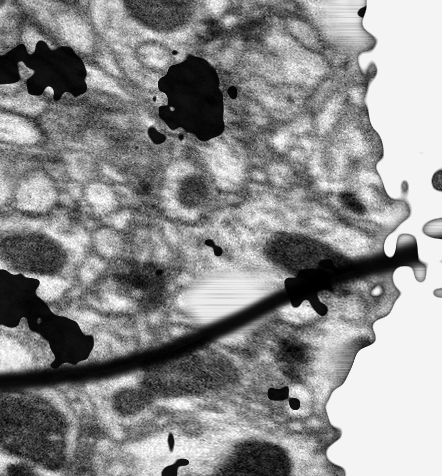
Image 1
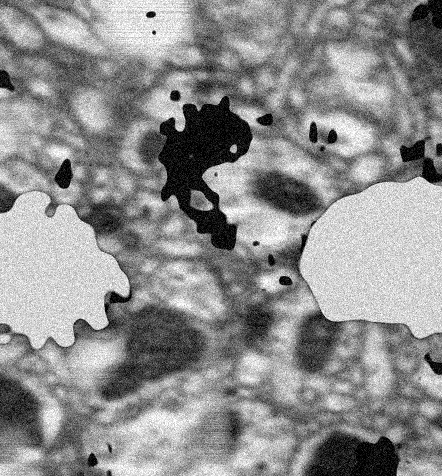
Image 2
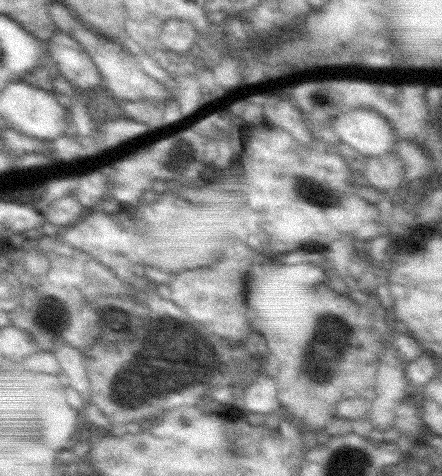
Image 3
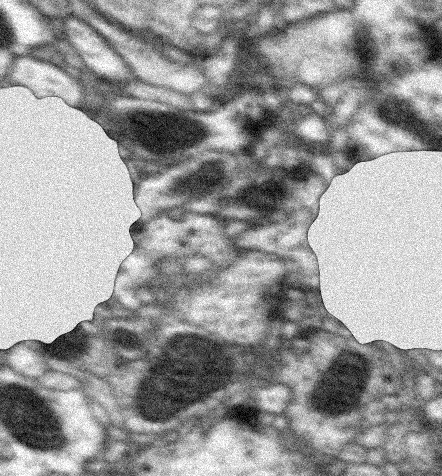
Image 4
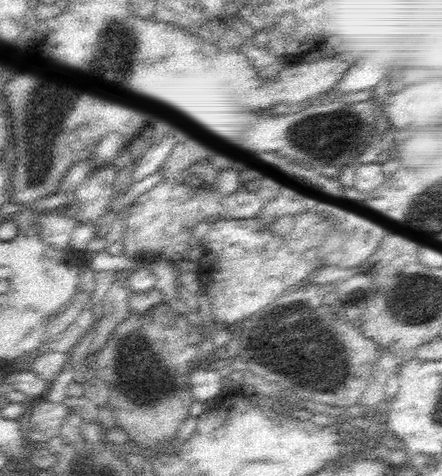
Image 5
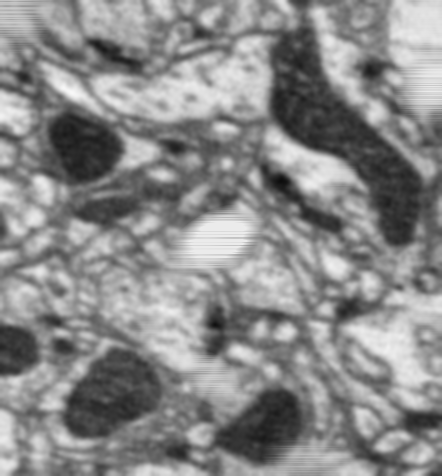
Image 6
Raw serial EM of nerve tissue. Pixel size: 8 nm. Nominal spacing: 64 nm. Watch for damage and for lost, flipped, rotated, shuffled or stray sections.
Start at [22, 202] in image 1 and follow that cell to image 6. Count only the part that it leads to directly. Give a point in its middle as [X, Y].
[0, 152]

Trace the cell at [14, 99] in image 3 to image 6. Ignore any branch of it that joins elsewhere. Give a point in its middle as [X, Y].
[6, 111]

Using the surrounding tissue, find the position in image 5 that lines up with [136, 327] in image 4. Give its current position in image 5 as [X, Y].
[340, 288]

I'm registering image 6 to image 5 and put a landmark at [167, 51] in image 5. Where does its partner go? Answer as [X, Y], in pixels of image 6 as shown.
[247, 64]

